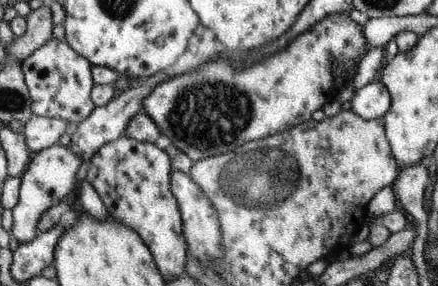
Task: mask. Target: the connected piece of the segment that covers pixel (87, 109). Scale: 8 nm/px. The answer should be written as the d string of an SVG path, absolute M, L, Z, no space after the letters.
M52 37L21 63L26 86L31 96L31 111L39 117L58 118L80 124L95 109L91 99L94 86L91 64L74 52L66 40Z

